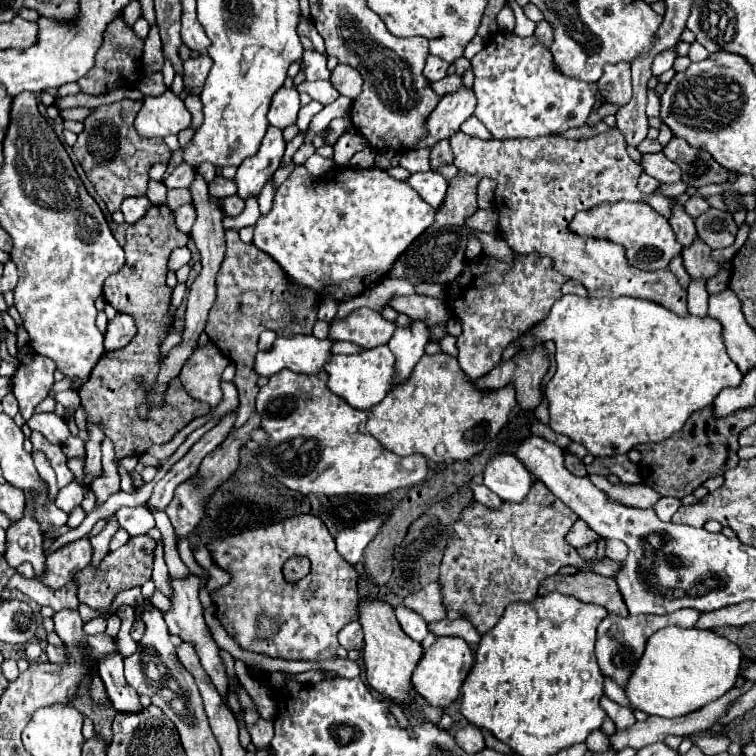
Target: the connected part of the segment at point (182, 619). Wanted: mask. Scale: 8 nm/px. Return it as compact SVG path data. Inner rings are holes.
M188 574L186 578L168 578L170 580L170 590L172 590L172 598L170 598L170 610L164 612L164 620L168 624L168 630L170 634L178 634L184 642L192 642L198 650L198 656L200 656L200 662L204 666L204 670L208 672L208 676L212 678L214 686L218 688L218 692L224 696L226 690L228 690L228 684L226 684L226 670L224 670L224 664L218 656L218 646L216 642L210 638L208 630L206 630L206 622L204 622L204 610L202 610L202 604L198 600L198 594L200 590L208 584L210 576L196 576L196 574Z

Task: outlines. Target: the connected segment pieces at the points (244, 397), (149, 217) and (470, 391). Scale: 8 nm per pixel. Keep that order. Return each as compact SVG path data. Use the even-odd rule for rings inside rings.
M226 230L226 256L216 276L216 286L218 286L218 296L208 314L204 332L210 336L210 342L218 346L220 352L236 364L234 384L240 392L236 426L242 426L254 412L256 394L260 392L258 374L256 370L252 370L252 362L256 360L258 352L258 336L264 330L274 330L278 336L310 334L318 320L320 294L312 294L312 290L298 286L298 296L296 296L296 284L284 274L280 264L262 250L256 250L256 246L244 244L238 236L238 230ZM278 300L288 302L292 312L282 320L272 320L268 316L268 308Z
M152 206L140 222L132 224L126 230L126 244L124 244L126 264L124 264L124 268L118 274L112 274L104 282L106 302L112 304L118 312L124 312L124 314L132 316L134 322L136 322L138 332L130 340L128 346L124 346L120 350L104 352L104 356L96 364L96 370L92 370L90 380L84 384L84 388L80 392L80 398L82 398L82 408L86 412L86 418L90 422L96 422L104 430L104 436L114 442L116 460L122 460L122 458L128 458L128 456L142 456L150 446L170 442L174 438L174 434L180 432L188 422L192 422L198 416L206 416L210 412L208 404L204 404L200 400L194 400L188 392L184 392L180 376L172 378L172 382L168 384L168 390L164 392L164 404L150 406L146 402L148 386L152 386L152 382L156 382L156 374L160 372L160 366L164 364L164 358L166 358L166 356L160 354L160 346L162 346L164 338L174 330L174 324L172 324L174 316L170 314L172 288L166 286L166 262L168 262L168 256L172 254L172 250L178 248L178 246L186 246L186 242L188 242L188 236L176 228L172 210L168 206ZM138 406L146 408L146 418L138 416Z
M438 352L422 356L406 382L398 384L388 398L374 406L366 430L390 452L400 456L424 454L434 462L468 460L500 432L516 406L514 386L482 390L460 370L458 358Z

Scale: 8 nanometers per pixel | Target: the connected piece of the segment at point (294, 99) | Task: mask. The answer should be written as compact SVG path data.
M282 86L272 98L272 106L270 106L270 112L268 112L268 122L272 126L284 130L286 126L296 122L298 110L300 110L298 90Z

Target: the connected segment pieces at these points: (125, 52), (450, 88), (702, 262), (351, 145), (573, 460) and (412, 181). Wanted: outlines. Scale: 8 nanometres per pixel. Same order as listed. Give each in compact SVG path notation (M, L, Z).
M118 14L104 30L104 40L102 40L100 50L96 52L96 62L92 70L88 70L88 74L84 74L84 78L78 80L80 90L90 96L106 96L118 88L134 86L138 82L138 76L144 72L144 68L140 66L142 52L144 52L144 40L136 36L132 26L124 22L124 16Z
M456 74L447 75L442 80L438 80L438 82L432 82L430 86L432 86L432 90L438 94L438 96L444 96L444 94L450 94L450 92L454 92L454 90L458 90L462 85L462 77Z
M696 236L696 242L692 242L692 246L684 248L682 258L692 278L700 278L700 276L712 278L720 270L720 264L710 258L710 246L704 246L704 242L700 242L700 236Z
M357 131L346 132L334 144L334 162L340 166L348 166L348 160L356 153L357 143L366 143L365 138Z
M566 452L566 454L564 454L564 462L566 462L566 468L568 468L572 474L576 474L576 476L588 476L588 474L586 474L586 466L584 466L584 462L582 462L578 456Z
M434 170L422 172L422 174L410 174L410 178L406 180L414 190L418 190L418 194L434 208L438 208L446 196L446 178Z

